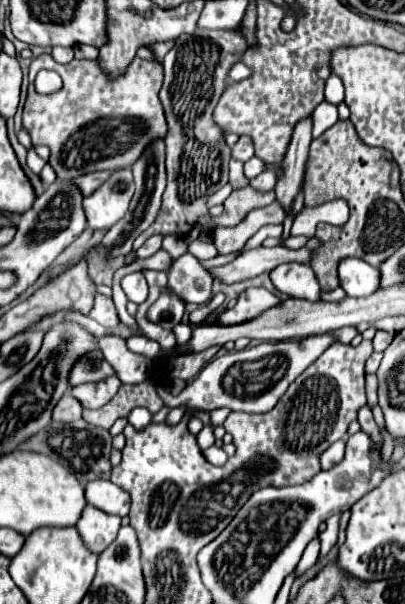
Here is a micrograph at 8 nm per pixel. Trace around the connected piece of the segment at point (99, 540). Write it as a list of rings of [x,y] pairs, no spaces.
[[[87,505],[77,521],[77,531],[81,533],[87,547],[95,553],[101,553],[113,539],[121,527],[121,517],[105,513],[93,505]]]

